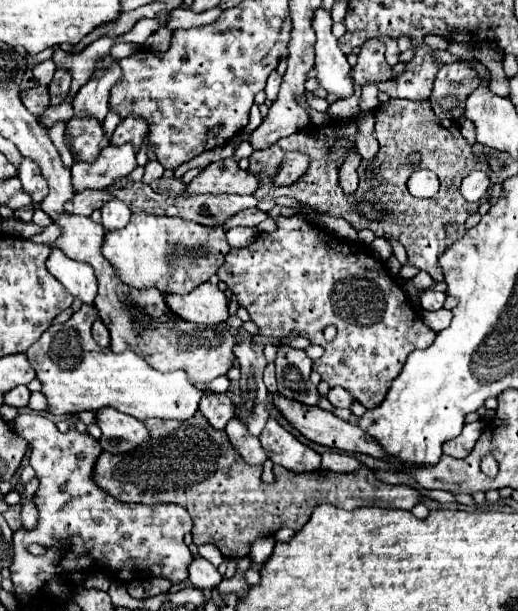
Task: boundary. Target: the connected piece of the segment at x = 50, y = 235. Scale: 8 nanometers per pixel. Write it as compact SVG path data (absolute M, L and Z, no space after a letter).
M51 223L48 225L42 233L37 234L33 237L31 237L29 240L35 243L53 243L60 235L62 234L62 231L58 225Z

